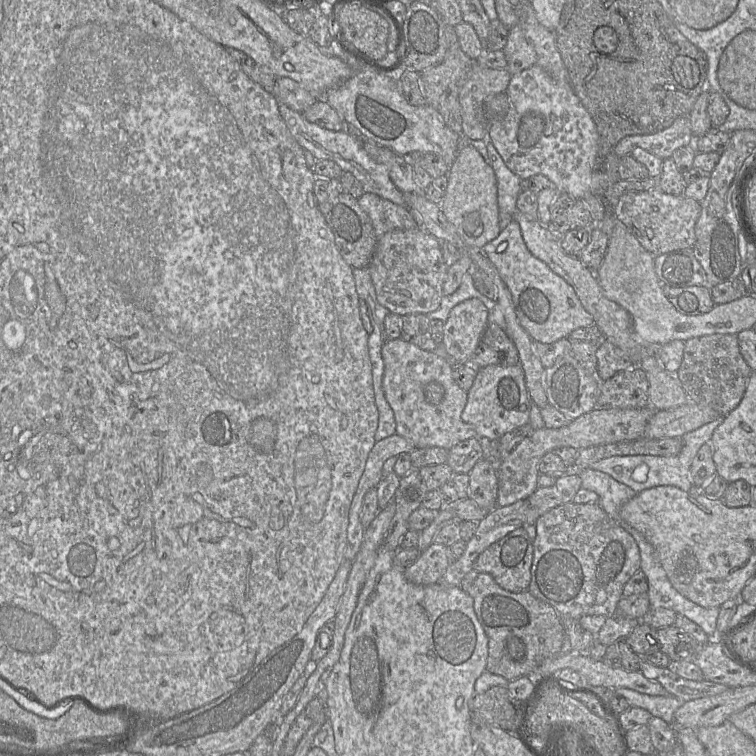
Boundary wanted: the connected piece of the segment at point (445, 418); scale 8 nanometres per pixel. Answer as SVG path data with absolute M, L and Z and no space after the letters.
M387 339L382 347L384 362L383 389L394 413L396 434L406 438L415 448L440 447L449 450L461 441L477 437L476 431L462 420L461 414L467 402L467 392L452 377L452 361L432 351L404 341Z

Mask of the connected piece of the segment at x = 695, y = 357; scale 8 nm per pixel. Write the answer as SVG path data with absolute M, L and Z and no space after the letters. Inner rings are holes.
M711 334L685 341L683 359L675 376L691 401L727 416L741 402L752 369L746 363L737 334Z

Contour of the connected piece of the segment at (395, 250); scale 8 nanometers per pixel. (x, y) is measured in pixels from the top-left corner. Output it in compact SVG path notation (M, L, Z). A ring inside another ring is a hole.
M394 229L380 236L367 269L377 300L390 313L428 314L439 308L448 267L443 259L441 241L425 229Z

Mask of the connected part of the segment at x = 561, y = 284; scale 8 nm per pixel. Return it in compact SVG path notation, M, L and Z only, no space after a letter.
M512 220L503 228L495 239L482 248L482 252L497 268L501 279L508 287L518 321L534 342L551 344L562 338L569 338L575 329L594 324L593 316L583 307L574 288L528 250L516 221Z

